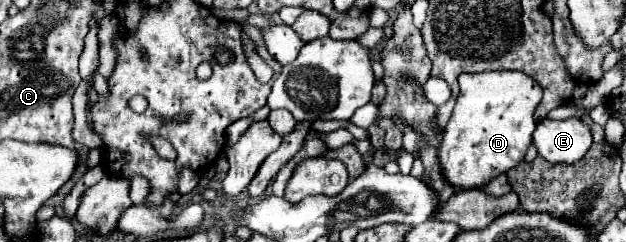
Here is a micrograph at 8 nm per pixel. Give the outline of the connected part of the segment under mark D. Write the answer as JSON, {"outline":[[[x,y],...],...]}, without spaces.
{"outline":[[[520,71],[462,73],[456,107],[442,133],[438,163],[444,179],[456,191],[482,191],[494,177],[518,167],[536,129],[534,109],[542,99],[542,89],[532,77]]]}

